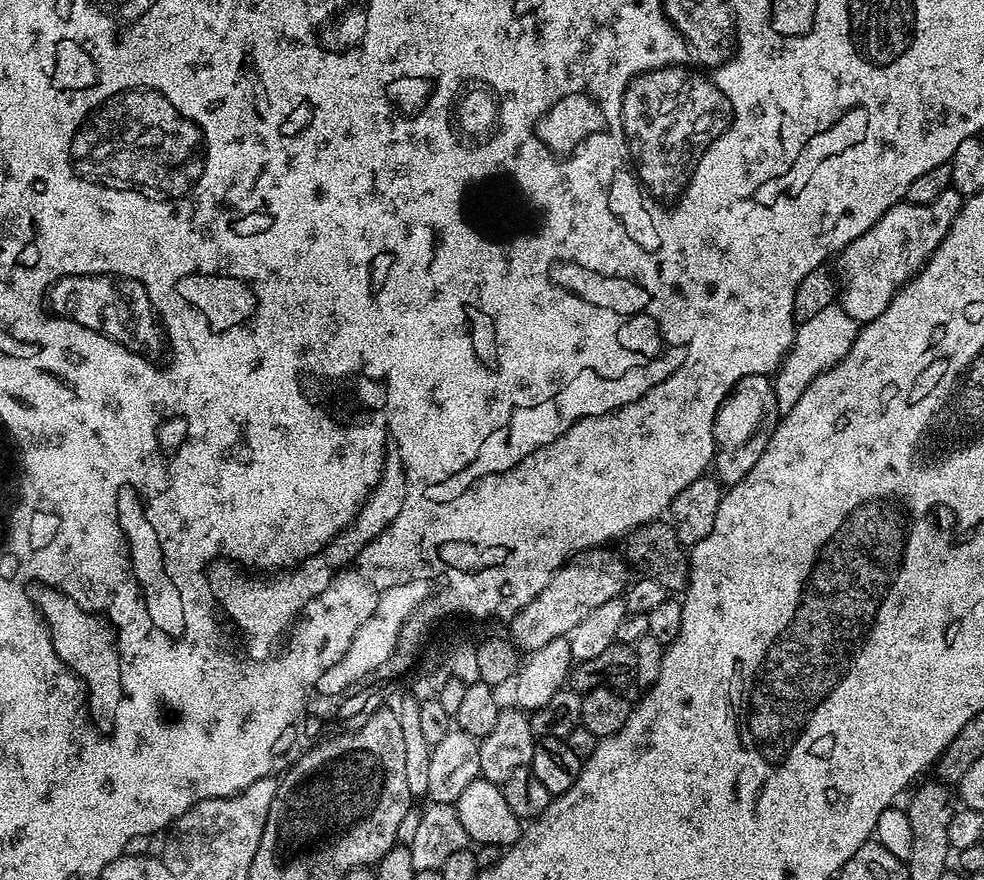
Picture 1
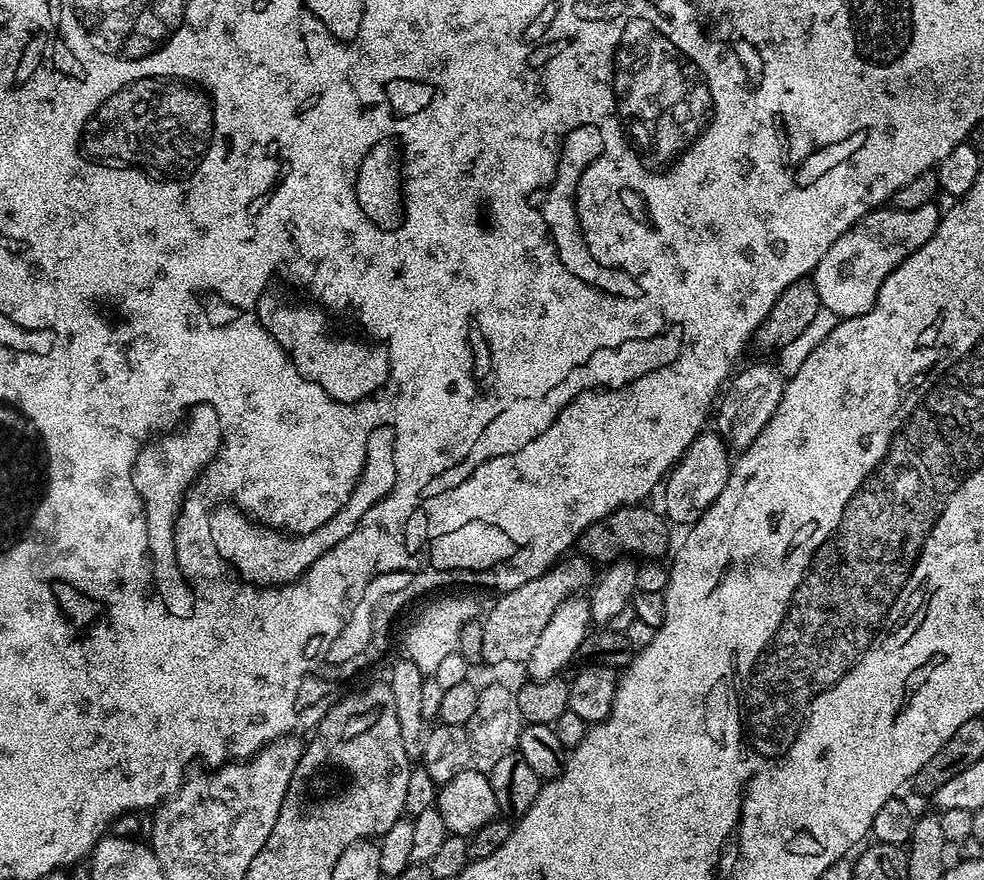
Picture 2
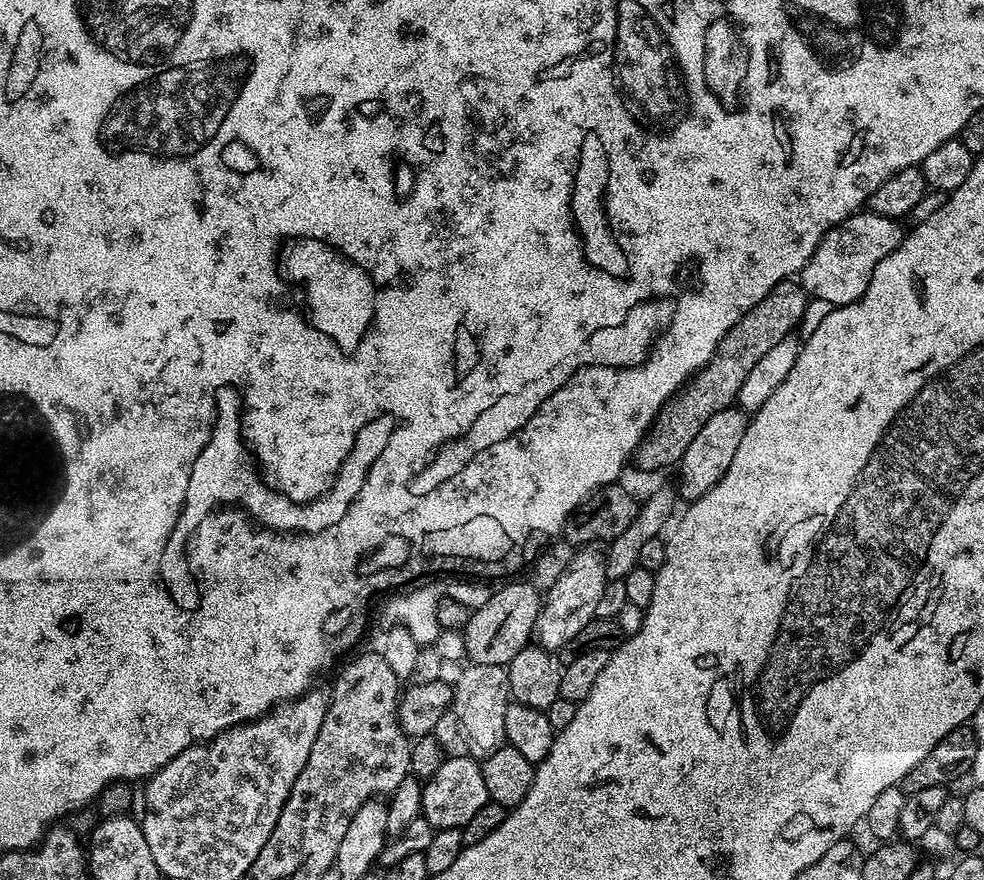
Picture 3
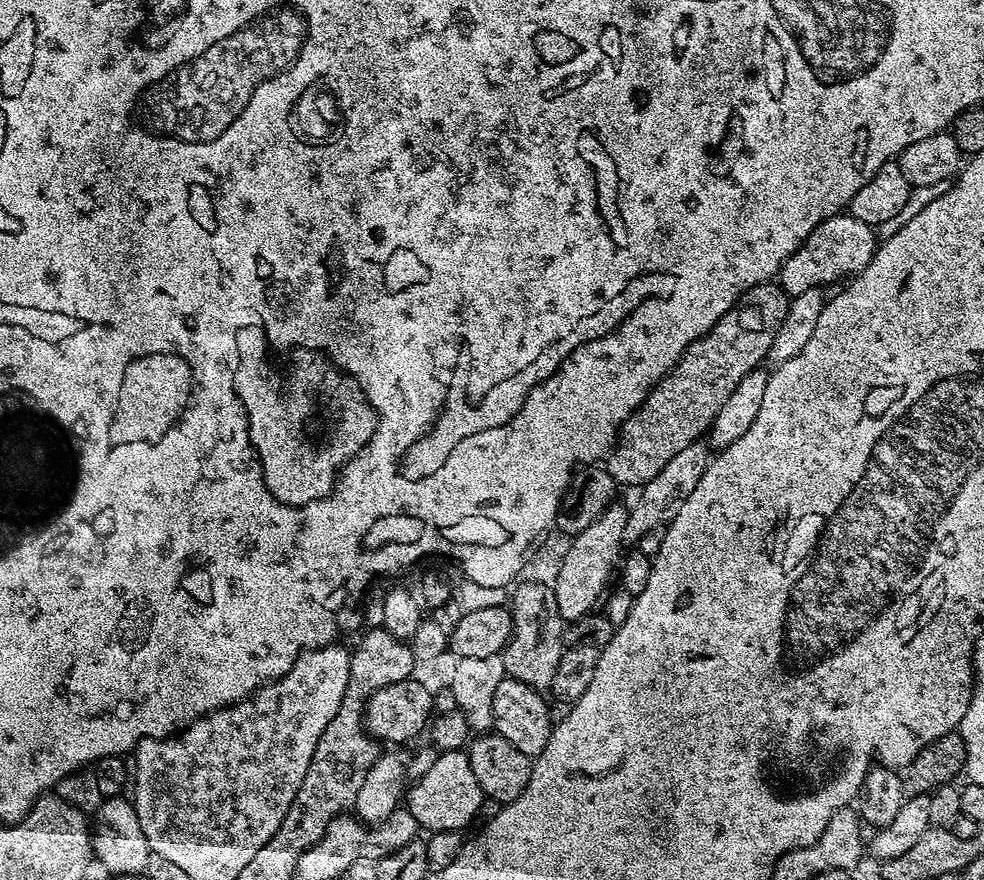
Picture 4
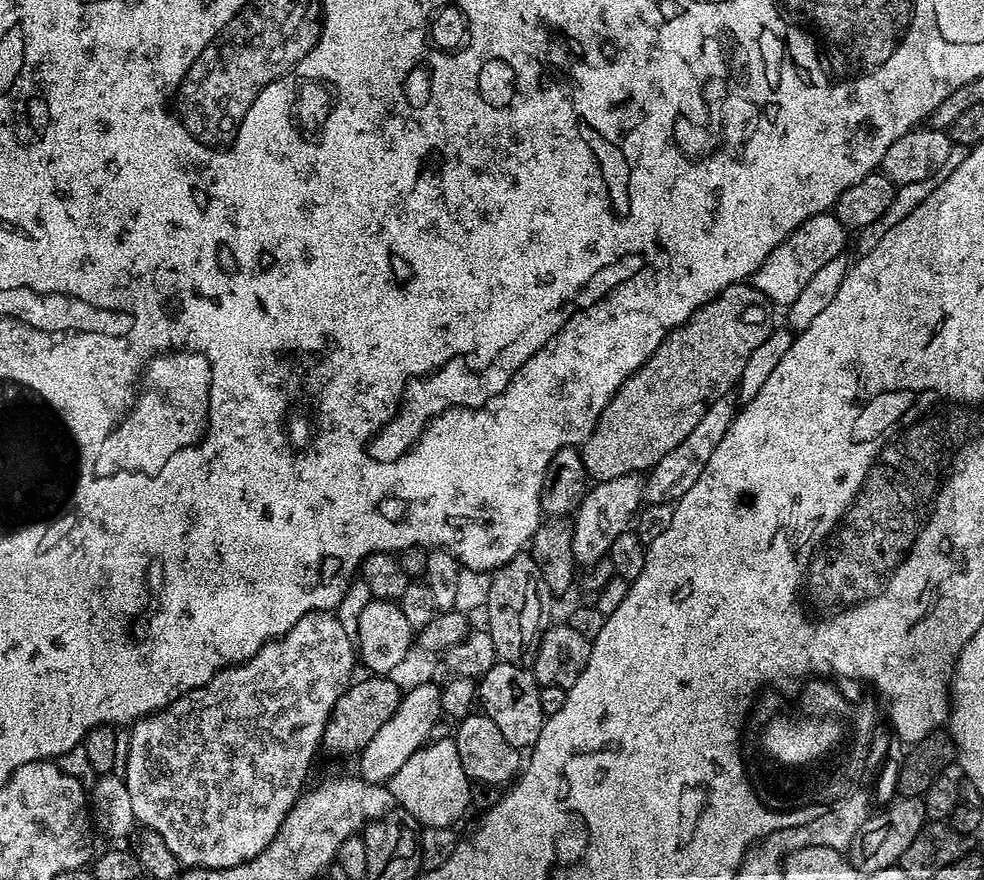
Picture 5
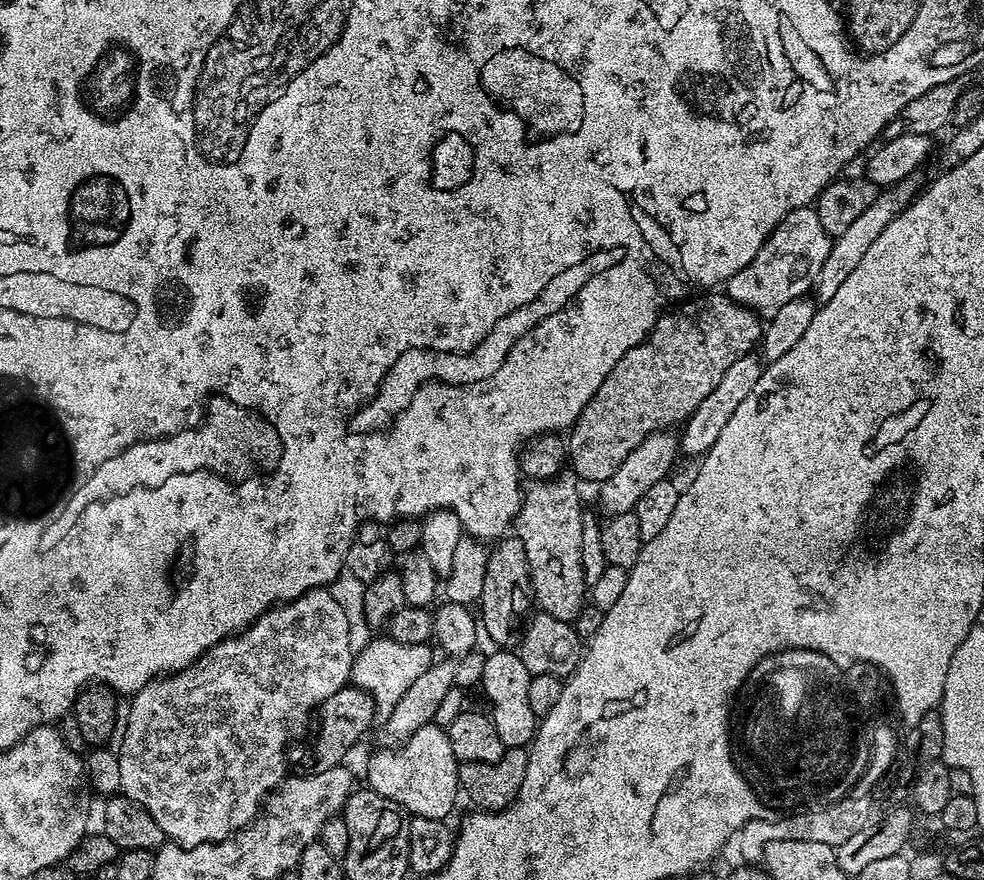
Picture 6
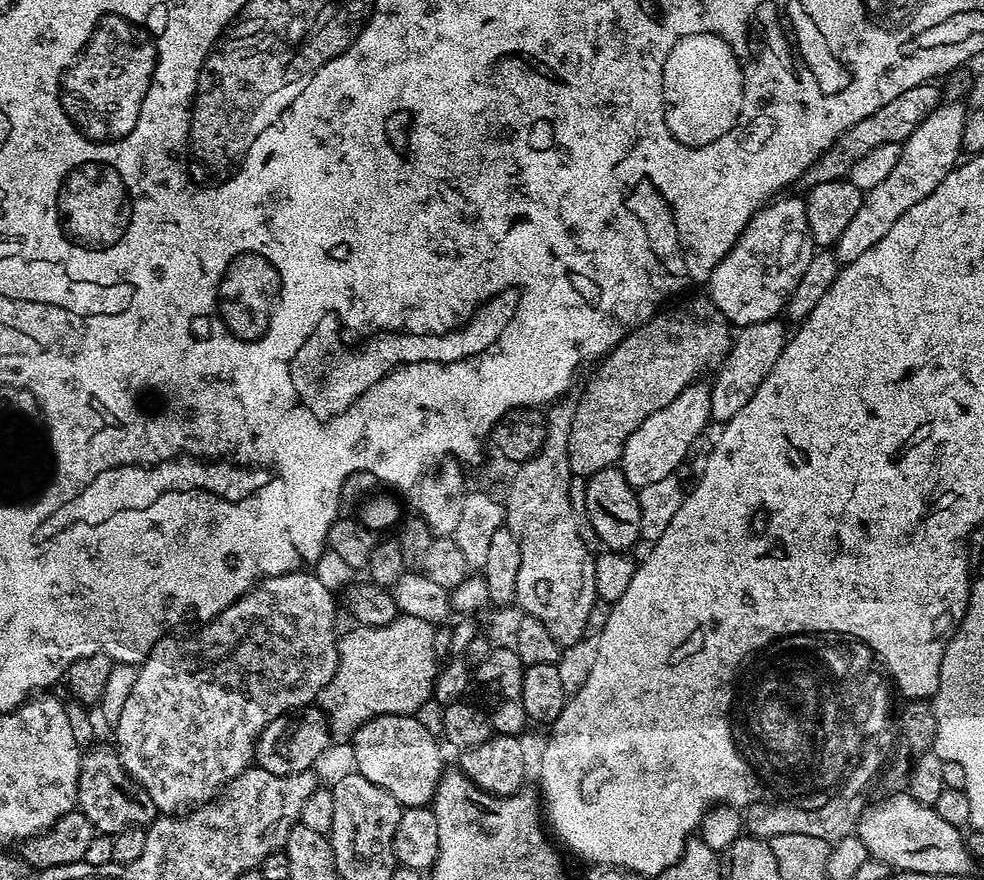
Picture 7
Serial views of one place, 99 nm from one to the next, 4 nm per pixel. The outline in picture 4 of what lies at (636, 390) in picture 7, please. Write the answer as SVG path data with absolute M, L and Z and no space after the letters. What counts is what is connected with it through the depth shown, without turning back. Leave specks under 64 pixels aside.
M769 282L754 286L743 292L736 305L726 310L726 314L722 314L722 318L714 322L708 333L695 340L684 351L680 361L648 391L648 397L619 425L616 442L606 456L606 467L609 474L616 479L617 485L629 484L633 490L639 489L650 482L650 478L656 477L662 466L666 466L666 462L674 458L674 454L686 450L686 446L701 439L709 431L715 422L715 416L725 405L726 398L730 398L738 382L768 360L770 346L774 346L774 334L778 334L778 326L782 326L782 318L786 318L789 299L788 293L779 283Z

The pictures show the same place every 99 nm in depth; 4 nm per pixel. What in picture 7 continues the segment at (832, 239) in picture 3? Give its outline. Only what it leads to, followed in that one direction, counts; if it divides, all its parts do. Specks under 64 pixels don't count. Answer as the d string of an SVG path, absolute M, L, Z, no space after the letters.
M779 200L769 203L753 216L746 230L742 230L736 239L736 245L728 251L726 258L722 258L722 262L718 262L718 266L714 266L706 281L707 299L737 329L777 319L781 315L780 311L783 313L787 309L788 299L794 294L798 282L802 282L802 274L806 274L806 266L810 266L814 255L804 200Z

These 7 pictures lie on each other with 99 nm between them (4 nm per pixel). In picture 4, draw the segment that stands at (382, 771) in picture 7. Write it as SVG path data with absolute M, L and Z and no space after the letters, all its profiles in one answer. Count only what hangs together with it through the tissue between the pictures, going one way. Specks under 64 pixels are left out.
M441 751L426 774L422 774L407 789L406 807L408 812L416 819L421 829L428 828L429 833L433 832L458 832L467 829L467 824L480 812L480 807L486 804L486 797L478 786L478 778L474 778L474 770L470 770L467 751Z

